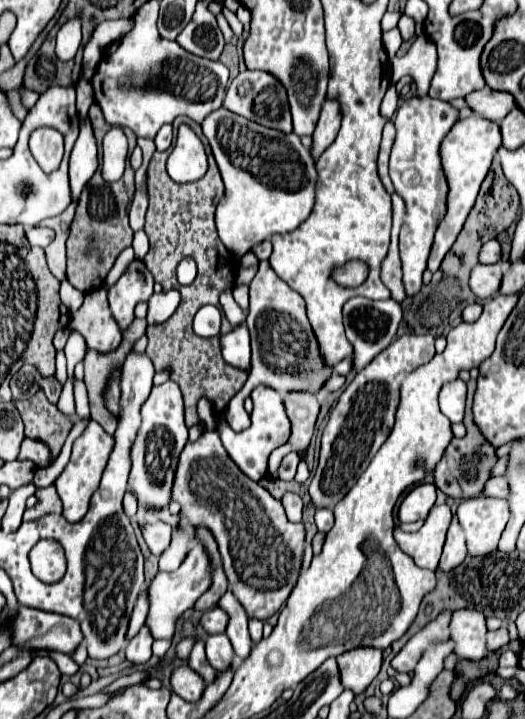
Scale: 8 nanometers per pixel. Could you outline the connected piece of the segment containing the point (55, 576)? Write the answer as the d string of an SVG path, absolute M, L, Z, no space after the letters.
M54 539L38 541L29 553L29 560L33 574L44 583L56 583L64 577L64 549L60 549L60 543Z

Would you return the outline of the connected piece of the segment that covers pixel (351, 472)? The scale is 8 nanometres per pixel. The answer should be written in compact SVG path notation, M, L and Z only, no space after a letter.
M405 334L392 341L380 355L374 357L372 363L356 373L356 377L340 395L322 435L320 463L310 483L310 497L314 507L332 509L340 499L344 499L346 491L354 487L356 479L366 471L372 457L392 431L404 375L412 373L420 365L426 365L434 353L432 335Z

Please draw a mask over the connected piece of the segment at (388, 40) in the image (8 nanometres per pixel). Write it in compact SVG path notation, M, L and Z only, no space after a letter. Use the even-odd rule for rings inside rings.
M398 29L384 33L384 47L386 47L386 53L390 57L396 55L396 51L400 49L400 45L402 45L402 37L400 37L400 31Z

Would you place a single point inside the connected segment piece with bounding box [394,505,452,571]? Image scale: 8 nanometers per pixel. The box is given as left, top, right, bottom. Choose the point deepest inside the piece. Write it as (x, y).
(425, 546)

